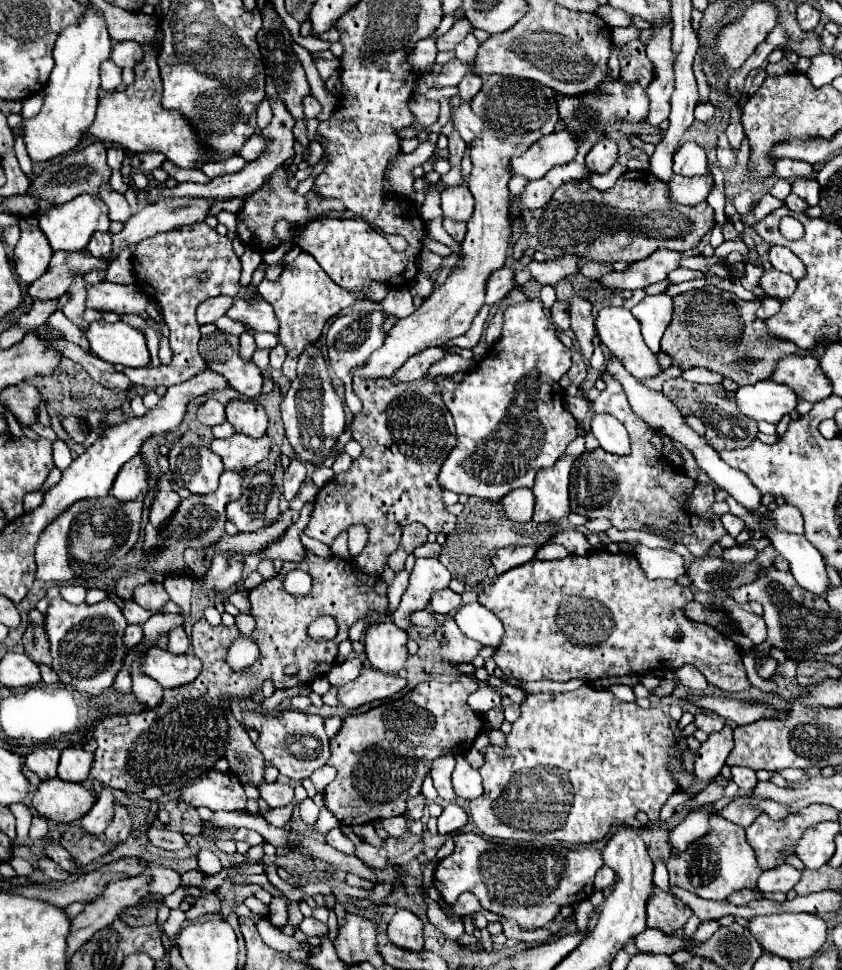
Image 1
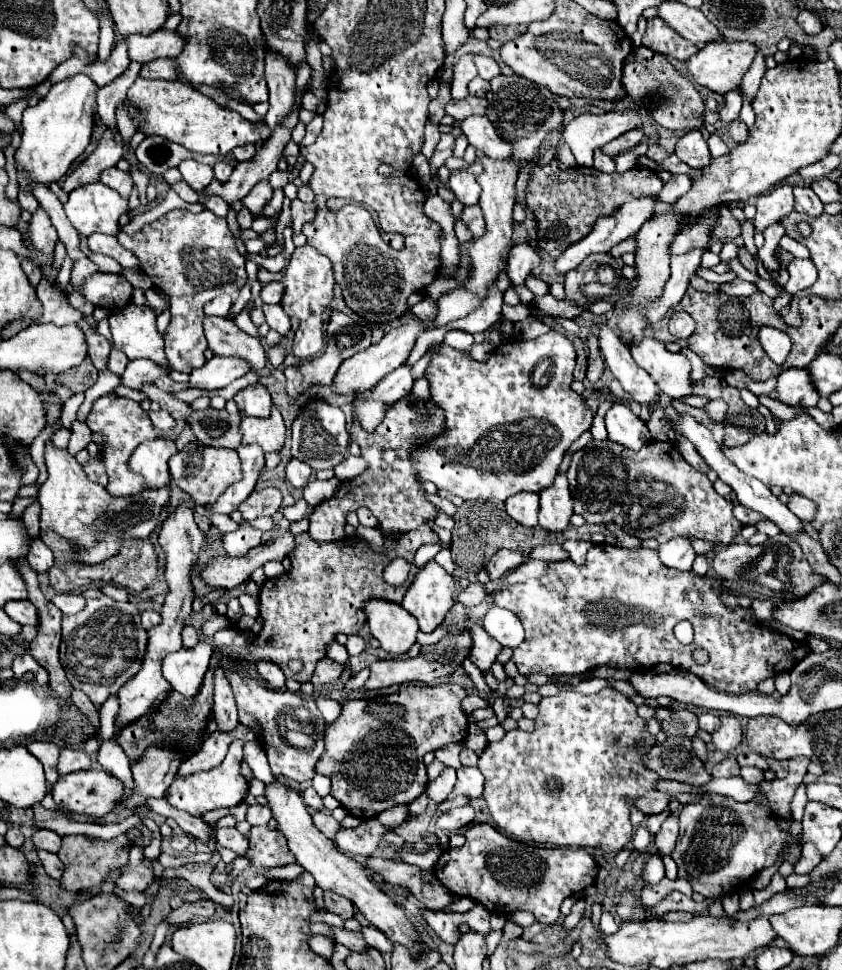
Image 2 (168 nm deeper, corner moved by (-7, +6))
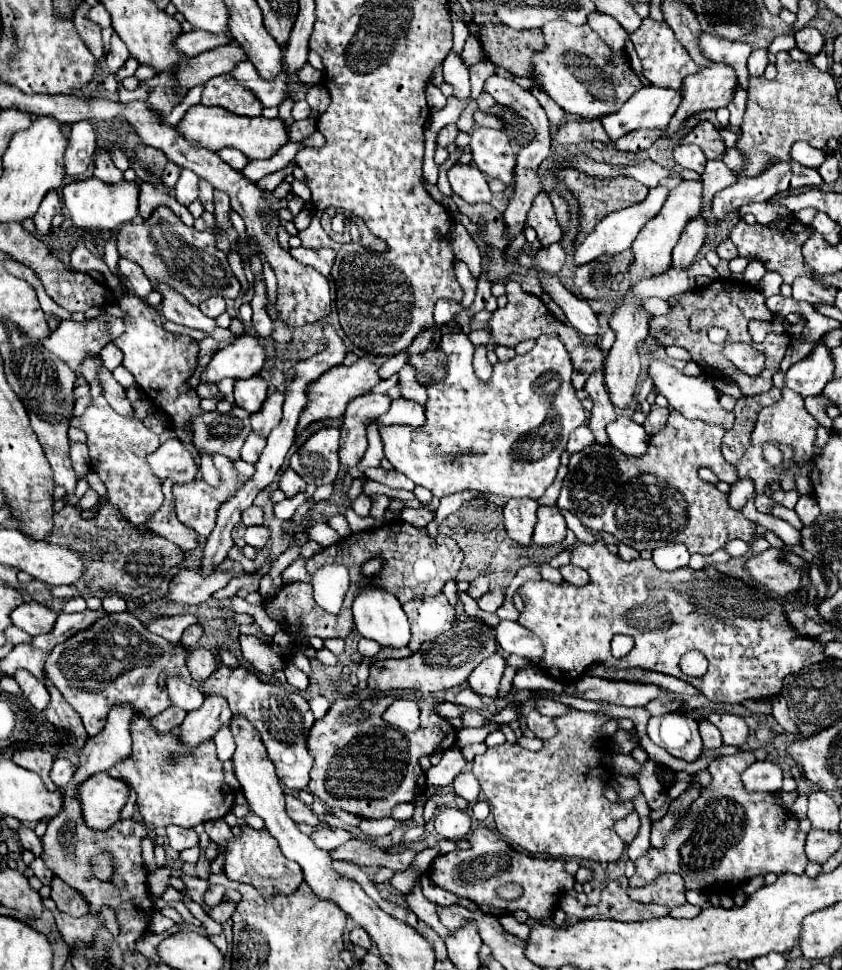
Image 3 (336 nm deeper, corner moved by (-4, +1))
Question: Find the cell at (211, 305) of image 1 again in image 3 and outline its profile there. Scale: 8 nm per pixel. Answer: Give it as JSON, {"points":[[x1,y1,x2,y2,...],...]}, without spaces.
{"points":[[215,295,215,297,199,303,199,309,203,311,203,315,217,319,221,313,225,313,225,299,219,297,219,295]]}

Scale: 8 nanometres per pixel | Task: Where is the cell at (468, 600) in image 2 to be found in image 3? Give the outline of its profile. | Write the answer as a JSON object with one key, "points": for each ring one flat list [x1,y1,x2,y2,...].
{"points":[[497,587,497,589,489,591,489,593,485,593,485,595,477,601,477,605,479,605,483,611,487,611,487,613,495,613,495,611,503,605,503,601,505,601,505,591,503,591,501,587]]}

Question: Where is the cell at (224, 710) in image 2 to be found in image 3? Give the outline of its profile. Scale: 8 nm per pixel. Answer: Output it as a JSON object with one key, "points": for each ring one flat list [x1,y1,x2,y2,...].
{"points":[[203,647,191,649,191,655,187,659,187,667,191,671,191,677,199,683,203,683,213,671,215,671,215,657,211,651]]}

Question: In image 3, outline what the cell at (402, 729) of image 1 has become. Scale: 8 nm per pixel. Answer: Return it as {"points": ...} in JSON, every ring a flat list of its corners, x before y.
{"points":[[395,697,337,699,327,715,313,723,307,735,307,749,315,761,307,787,327,807,343,809,365,819,391,817,395,805,415,801,425,793,427,783,419,767,419,757,443,753,455,745,455,729,433,711,441,699,427,697,417,701,421,725,413,733,383,721,381,715,393,701]]}

